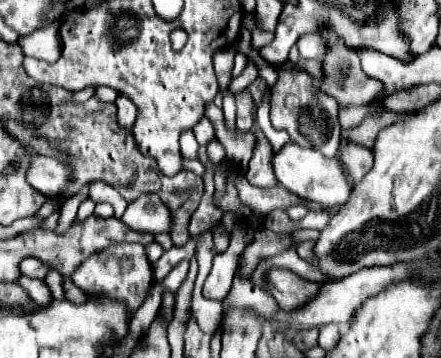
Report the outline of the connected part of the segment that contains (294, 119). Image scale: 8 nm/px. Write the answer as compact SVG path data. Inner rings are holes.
M286 61L278 67L278 83L272 91L272 113L270 121L274 129L286 129L290 139L302 147L314 147L324 157L336 157L340 145L340 123L338 105L326 93L316 93L316 81L304 69ZM318 123L318 127L314 127ZM316 135L316 137L314 137Z

